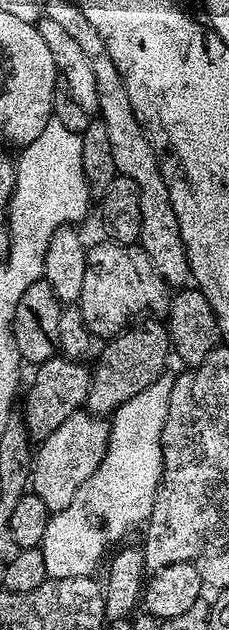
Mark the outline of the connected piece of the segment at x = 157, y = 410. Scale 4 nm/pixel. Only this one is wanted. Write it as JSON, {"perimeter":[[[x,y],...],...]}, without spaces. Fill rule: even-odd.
{"perimeter":[[[172,377],[156,378],[147,384],[147,388],[143,388],[143,392],[131,396],[131,400],[113,411],[109,422],[107,452],[99,468],[87,476],[83,488],[75,492],[67,508],[49,515],[47,532],[43,532],[39,547],[49,577],[94,577],[98,573],[96,570],[102,569],[110,551],[122,541],[120,538],[132,526],[140,527],[148,522],[165,467],[161,437],[163,424],[167,420],[167,408],[171,404],[172,387]]]}

